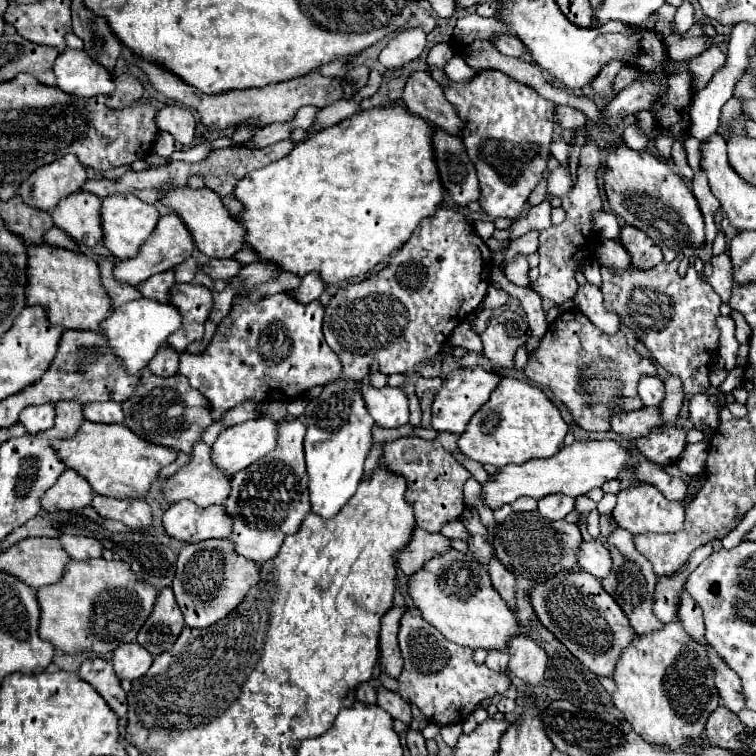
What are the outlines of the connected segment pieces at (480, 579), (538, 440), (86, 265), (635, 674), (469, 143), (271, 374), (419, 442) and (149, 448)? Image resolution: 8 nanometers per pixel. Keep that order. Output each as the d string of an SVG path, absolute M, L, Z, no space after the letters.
M448 549L438 557L426 561L426 565L408 577L408 595L422 619L434 625L446 639L470 649L506 649L512 635L520 631L516 615L500 599L490 583L488 569L472 555Z
M502 377L500 385L492 391L490 399L474 413L466 431L458 439L458 449L478 461L490 463L494 467L504 467L508 463L526 463L534 457L552 457L564 447L564 435L568 425L564 423L558 407L548 399L548 395L524 381Z
M34 245L28 249L30 253L30 265L26 267L26 277L30 277L30 285L26 285L26 305L40 305L46 309L46 317L52 325L60 325L64 329L84 329L84 331L96 331L100 323L112 313L110 299L100 283L100 269L92 257L86 257L78 251L62 249L56 245Z
M678 621L664 625L660 631L648 635L636 635L634 641L622 651L616 671L614 671L616 691L612 693L612 703L624 713L632 723L634 731L656 745L668 745L672 749L684 747L686 741L698 741L704 733L706 717L718 707L718 691L714 687L714 671L710 669L706 651L702 645L692 641Z
M494 69L476 73L474 79L468 83L452 83L450 87L444 89L446 99L448 93L452 95L452 103L458 117L464 121L462 143L478 173L478 181L480 181L478 203L482 211L492 219L496 217L506 217L510 221L518 219L528 195L540 183L546 171L546 163L550 159L550 143L554 135L554 103L540 97L532 87L522 85L512 77Z
M276 293L272 297L264 297L258 303L250 303L244 295L238 295L228 317L224 317L222 323L218 325L216 335L212 337L206 351L200 355L182 353L178 371L188 379L188 383L194 389L198 389L210 401L214 421L222 421L226 411L246 401L262 403L270 391L268 379L276 381L278 391L284 397L288 397L288 401L302 397L310 387L328 385L330 381L336 381L342 371L336 353L326 345L322 337L322 317L324 317L324 307L318 301L302 305L294 301L288 293Z
M400 437L394 441L386 441L382 445L382 455L378 463L394 475L406 479L406 501L414 509L416 525L438 533L440 527L462 515L464 495L462 487L470 473L436 441L424 441L420 437Z
M84 421L70 439L54 443L54 451L66 467L78 471L98 495L108 497L144 497L158 479L158 471L176 459L176 451L146 443L126 425L104 425Z

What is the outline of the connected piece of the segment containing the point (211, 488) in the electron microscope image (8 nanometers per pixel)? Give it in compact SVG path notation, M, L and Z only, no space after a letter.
M198 441L196 445L192 445L190 461L182 469L178 469L172 477L166 479L166 483L162 485L162 493L164 493L164 499L170 505L182 501L182 499L192 501L198 507L224 505L226 503L226 495L230 493L230 479L222 477L222 473L212 465L212 461L210 461L210 445Z

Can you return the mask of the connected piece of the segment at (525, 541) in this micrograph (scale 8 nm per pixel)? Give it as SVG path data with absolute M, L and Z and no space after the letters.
M538 511L530 513L512 513L506 517L504 523L498 523L494 529L494 551L498 561L512 571L516 577L524 577L526 581L542 581L546 577L552 577L556 573L566 573L568 569L572 571L576 567L576 551L582 541L578 525L566 523L566 521L548 521L544 519Z

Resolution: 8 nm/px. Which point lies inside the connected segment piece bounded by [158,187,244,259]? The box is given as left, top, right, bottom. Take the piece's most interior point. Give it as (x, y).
(217, 235)

